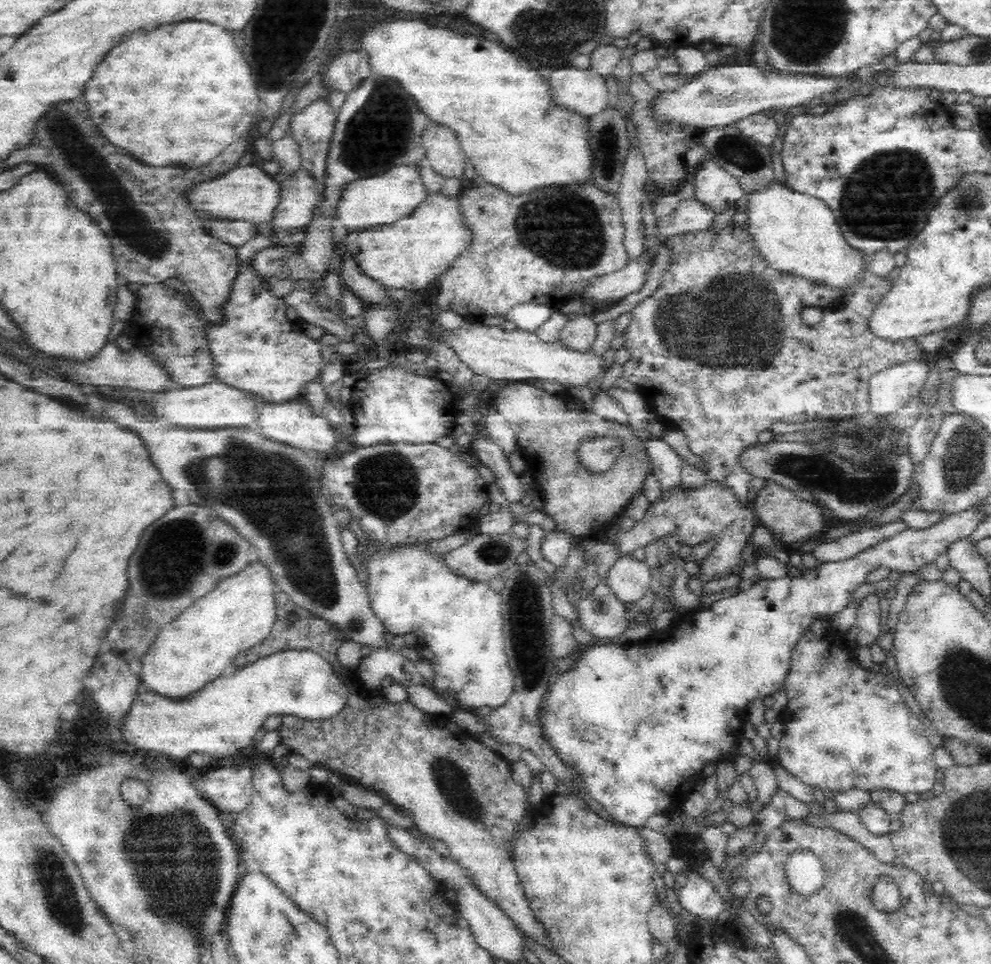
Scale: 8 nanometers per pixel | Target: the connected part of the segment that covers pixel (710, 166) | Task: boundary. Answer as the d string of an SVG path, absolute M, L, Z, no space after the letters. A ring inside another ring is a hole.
M706 161L693 176L692 188L694 188L694 196L692 196L691 200L697 202L698 205L711 212L711 214L724 214L744 194L744 190L741 189L738 181L730 173L722 170L722 167L716 166L715 162Z

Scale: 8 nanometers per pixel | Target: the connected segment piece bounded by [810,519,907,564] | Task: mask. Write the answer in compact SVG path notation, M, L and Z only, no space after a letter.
M901 519L894 520L881 527L865 527L860 531L852 531L842 536L833 537L831 541L818 543L810 550L810 556L814 558L816 564L844 560L856 554L864 546L868 546L886 536L892 536L892 534L896 534L906 527L907 525Z

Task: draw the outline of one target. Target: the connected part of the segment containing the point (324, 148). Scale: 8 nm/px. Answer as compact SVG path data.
M318 98L310 106L294 116L290 120L289 134L298 143L298 169L303 170L312 180L316 191L316 198L319 204L326 204L326 188L328 188L328 152L330 152L330 144L332 144L332 138L336 134L336 120L340 110L336 110L327 98Z

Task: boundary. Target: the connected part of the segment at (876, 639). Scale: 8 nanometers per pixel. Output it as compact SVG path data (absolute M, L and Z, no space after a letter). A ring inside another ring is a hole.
M876 593L869 594L859 601L854 625L859 628L857 636L859 646L870 649L880 644L884 626Z

